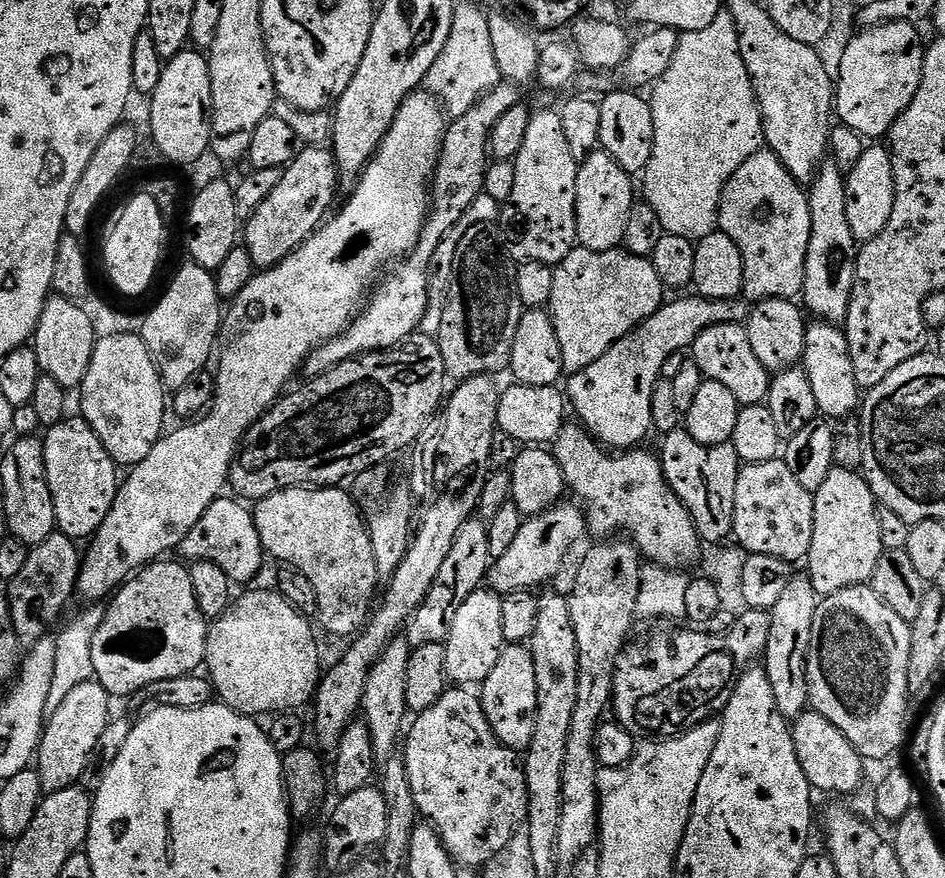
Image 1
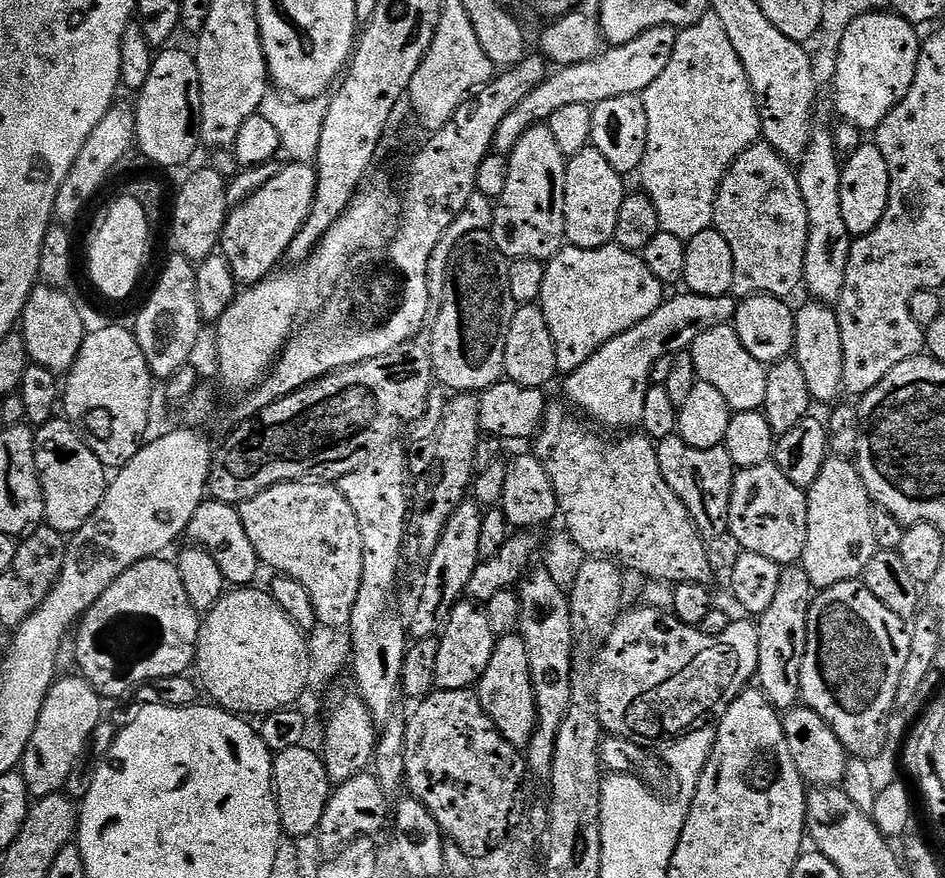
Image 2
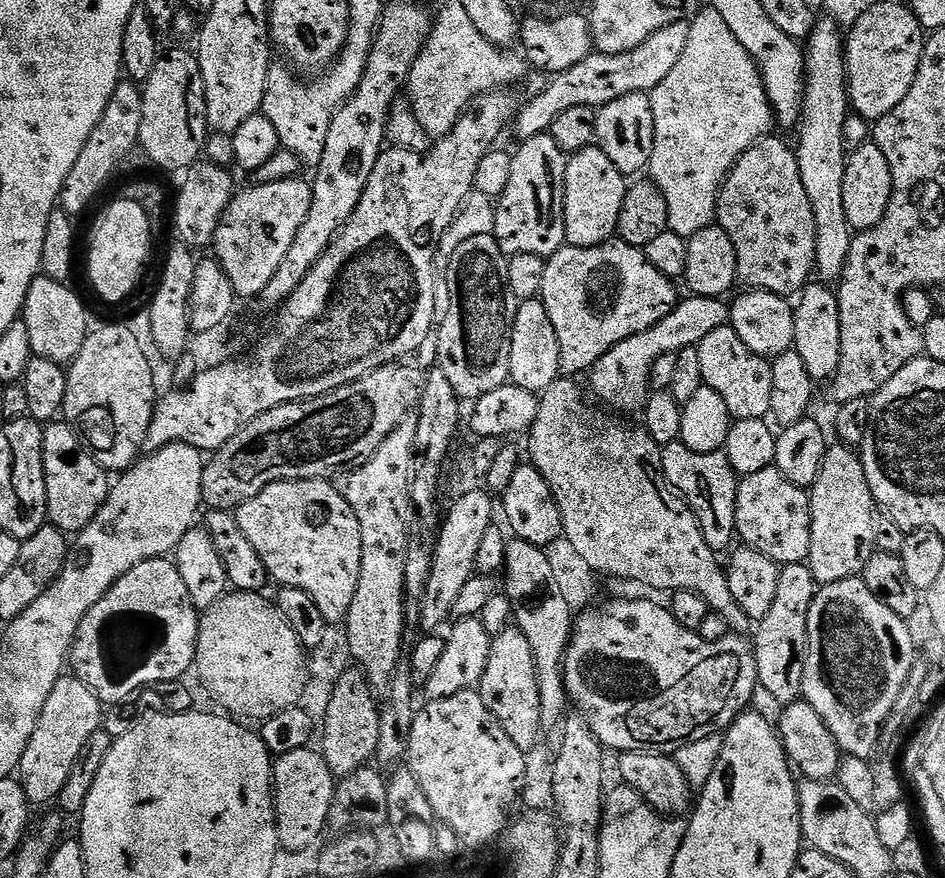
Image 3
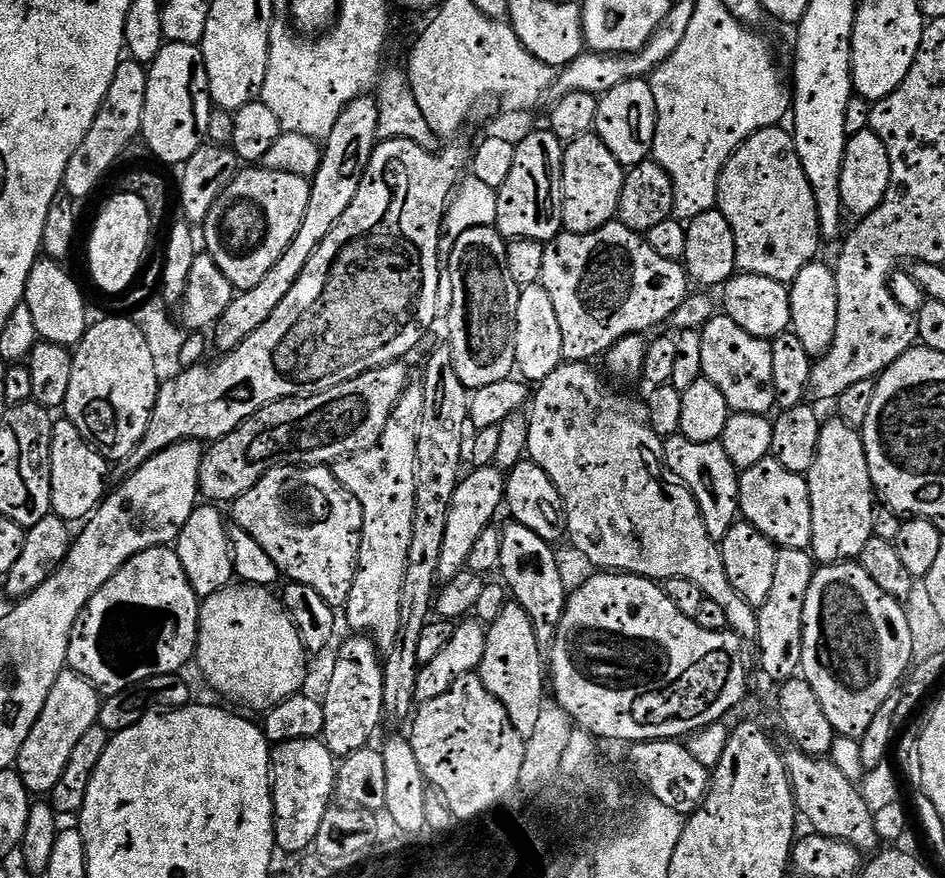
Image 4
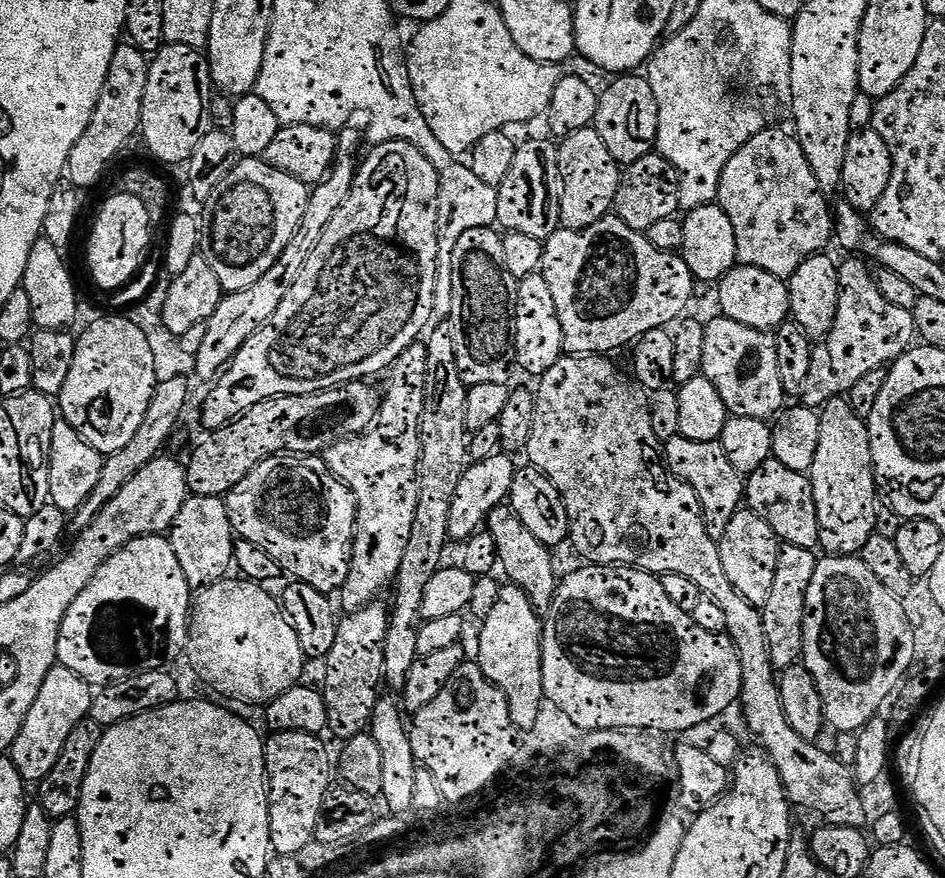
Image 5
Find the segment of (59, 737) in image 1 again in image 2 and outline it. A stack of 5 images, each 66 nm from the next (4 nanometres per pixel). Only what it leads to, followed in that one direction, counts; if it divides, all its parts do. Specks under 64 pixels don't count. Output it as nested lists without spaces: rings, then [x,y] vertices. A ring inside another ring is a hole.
[[[83,675],[57,679],[48,691],[42,714],[38,714],[38,726],[24,751],[22,775],[28,783],[29,797],[54,796],[72,776],[80,755],[89,747],[95,727],[102,721],[100,703],[102,697]]]

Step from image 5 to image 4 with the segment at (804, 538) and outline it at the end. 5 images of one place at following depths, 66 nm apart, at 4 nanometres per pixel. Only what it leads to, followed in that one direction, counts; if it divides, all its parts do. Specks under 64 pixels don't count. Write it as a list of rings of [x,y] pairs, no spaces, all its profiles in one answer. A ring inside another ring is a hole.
[[[779,459],[762,460],[740,472],[739,515],[757,532],[772,541],[777,549],[811,549],[812,507],[808,481],[801,473],[791,472],[789,468],[782,466]]]

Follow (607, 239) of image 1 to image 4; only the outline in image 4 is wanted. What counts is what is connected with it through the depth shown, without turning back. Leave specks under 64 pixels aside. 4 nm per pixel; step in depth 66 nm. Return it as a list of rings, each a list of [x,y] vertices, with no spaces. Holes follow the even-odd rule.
[[[595,134],[580,136],[565,147],[562,157],[562,218],[564,232],[581,236],[613,223],[620,211],[625,165],[610,154],[608,147]]]

